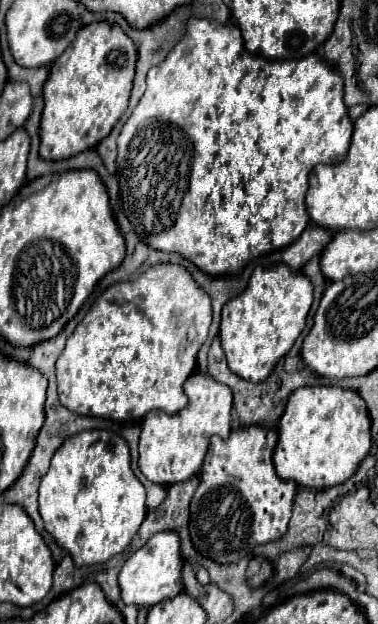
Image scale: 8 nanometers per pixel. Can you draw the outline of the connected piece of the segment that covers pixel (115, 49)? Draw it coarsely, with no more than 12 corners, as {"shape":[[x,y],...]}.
{"shape":[[90,23],[52,63],[40,157],[96,147],[128,109],[136,45]]}

